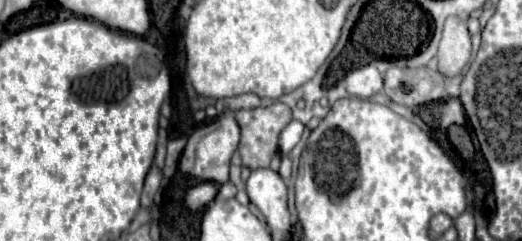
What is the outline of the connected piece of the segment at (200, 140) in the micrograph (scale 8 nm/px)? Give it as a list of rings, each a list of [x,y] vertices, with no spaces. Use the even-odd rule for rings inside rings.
[[[220,114],[214,122],[198,128],[188,138],[188,144],[180,158],[180,172],[192,174],[204,182],[216,182],[216,184],[228,182],[230,158],[232,158],[234,150],[238,148],[238,140],[240,140],[240,128],[238,128],[236,120],[232,118],[232,114]]]

